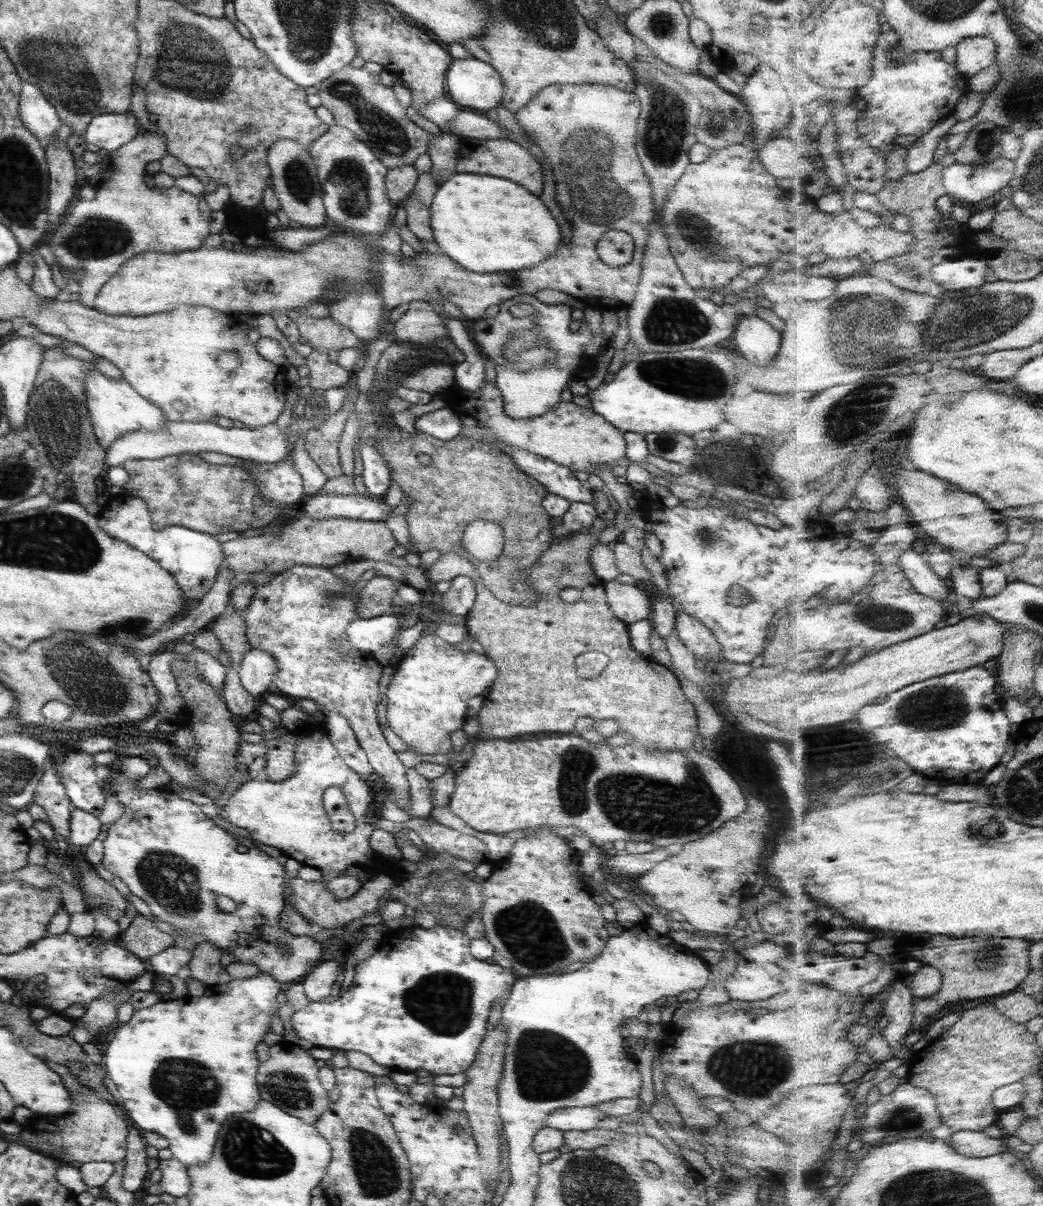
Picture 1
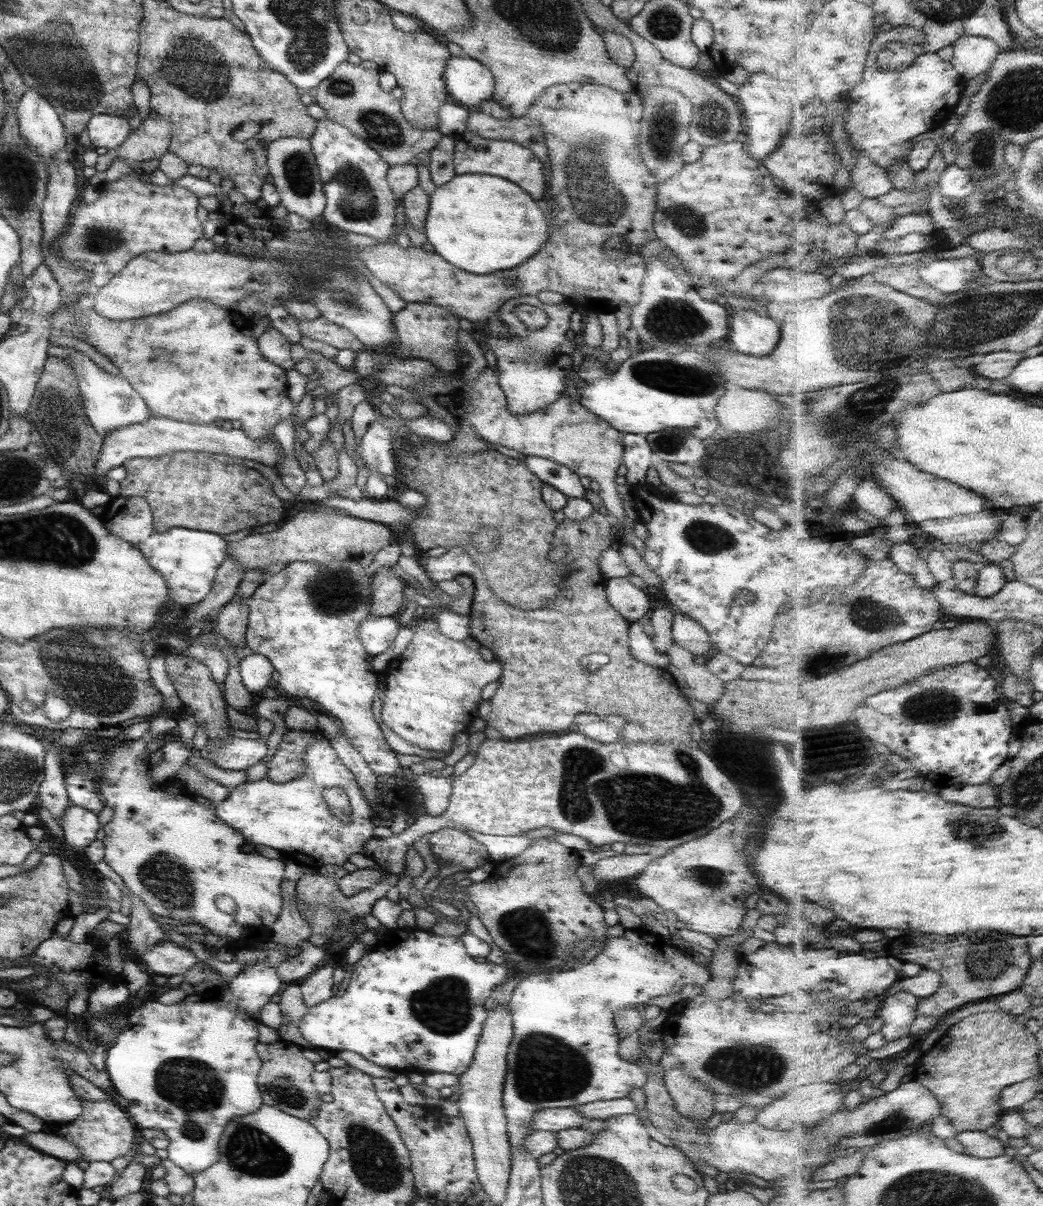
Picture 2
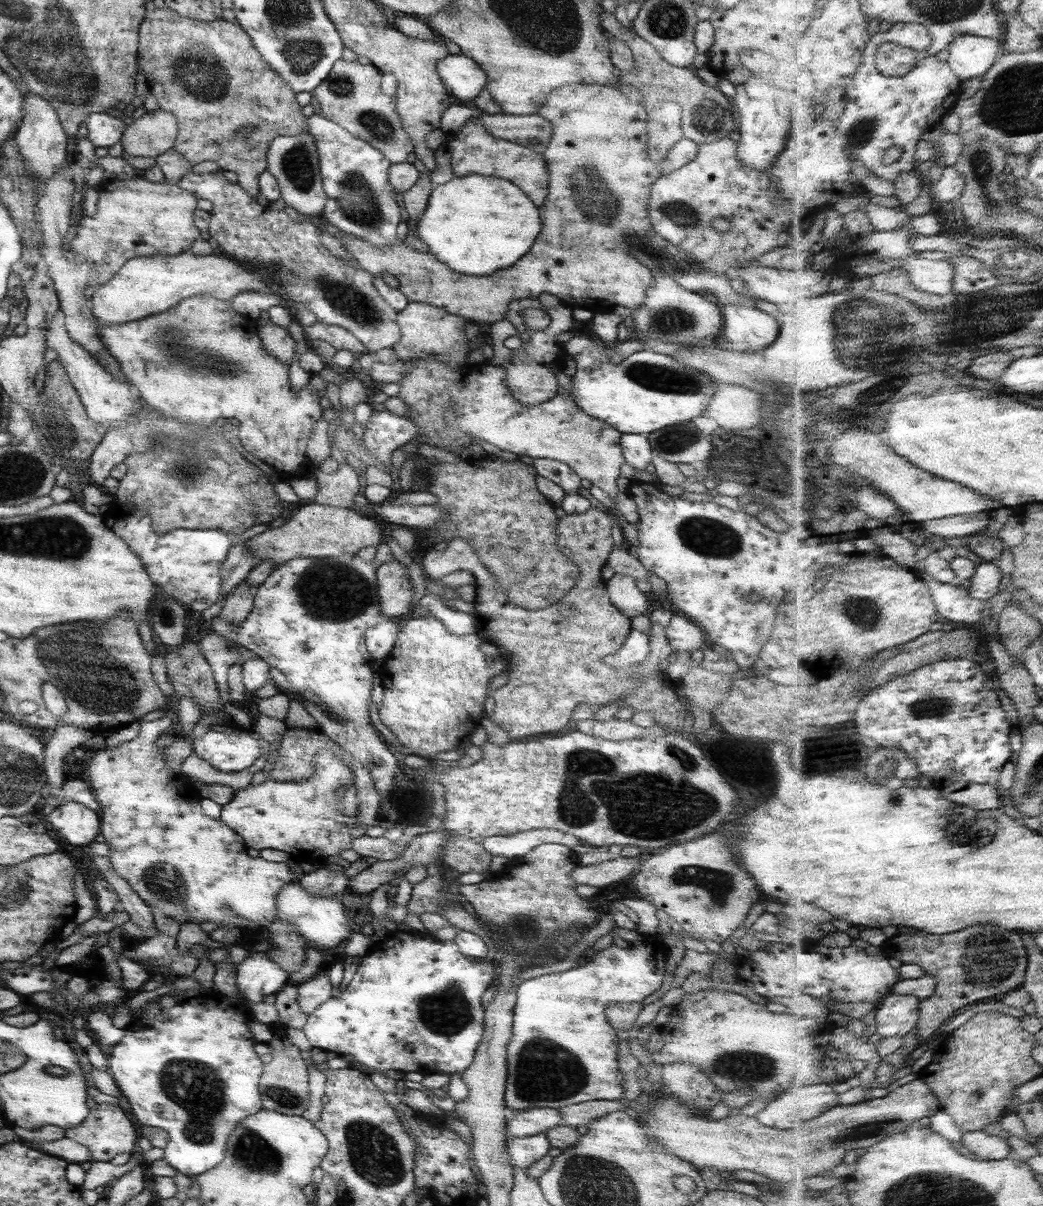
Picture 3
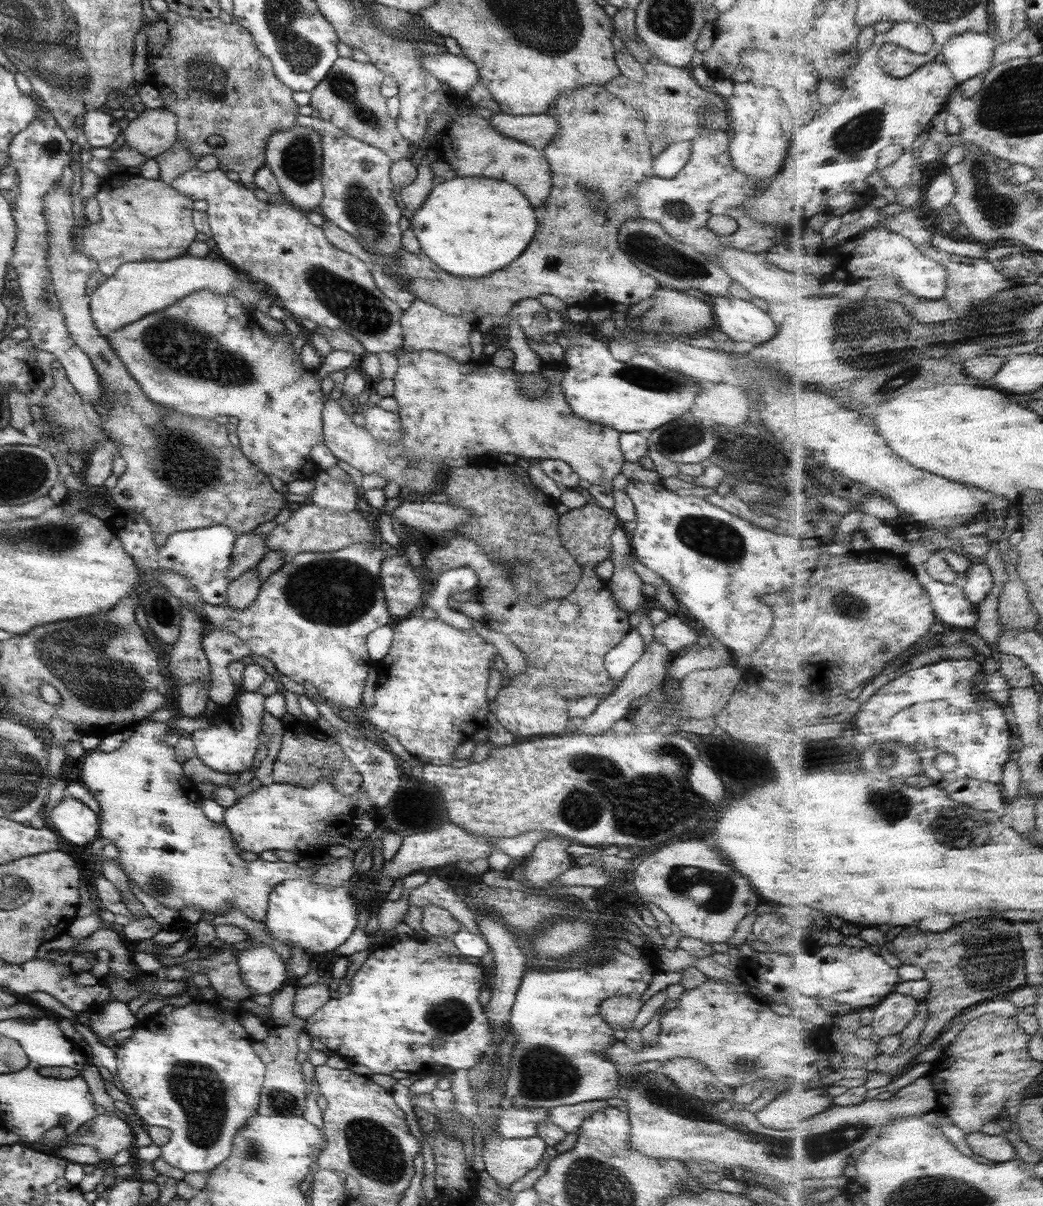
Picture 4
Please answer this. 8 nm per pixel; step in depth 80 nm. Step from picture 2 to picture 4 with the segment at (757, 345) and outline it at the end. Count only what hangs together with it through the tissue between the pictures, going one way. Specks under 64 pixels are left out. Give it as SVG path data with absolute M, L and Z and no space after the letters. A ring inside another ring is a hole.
M729 293L725 296L716 296L715 300L711 297L710 307L716 320L715 330L719 328L726 338L731 338L732 342L749 342L749 344L759 345L773 338L776 333L776 326L767 312Z

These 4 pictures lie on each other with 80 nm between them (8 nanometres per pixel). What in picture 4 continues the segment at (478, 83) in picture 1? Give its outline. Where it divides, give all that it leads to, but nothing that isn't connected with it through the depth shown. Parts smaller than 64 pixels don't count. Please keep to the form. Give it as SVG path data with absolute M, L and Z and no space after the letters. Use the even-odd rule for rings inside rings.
M434 54L422 58L422 67L442 83L447 91L466 96L467 91L477 84L477 67L463 55Z

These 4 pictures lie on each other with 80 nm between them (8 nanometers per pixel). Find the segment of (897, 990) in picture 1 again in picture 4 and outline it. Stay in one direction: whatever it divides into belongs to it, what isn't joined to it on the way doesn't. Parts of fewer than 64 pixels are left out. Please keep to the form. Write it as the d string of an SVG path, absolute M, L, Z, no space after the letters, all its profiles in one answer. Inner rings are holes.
M891 993L884 1001L873 1009L872 1028L875 1033L883 1036L900 1034L918 1013L919 1003L912 996Z

